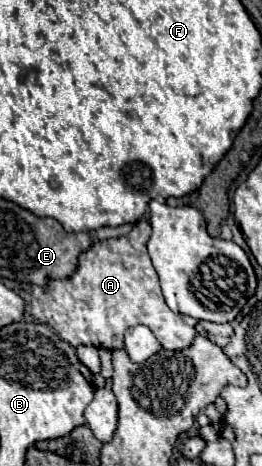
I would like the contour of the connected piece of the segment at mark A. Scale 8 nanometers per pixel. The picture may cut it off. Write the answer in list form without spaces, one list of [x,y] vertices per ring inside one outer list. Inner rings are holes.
[[[143,218],[135,224],[135,228],[129,232],[129,236],[111,238],[103,242],[95,242],[87,252],[79,256],[77,270],[71,278],[65,280],[49,280],[45,288],[31,286],[31,314],[41,322],[51,326],[61,340],[69,342],[73,348],[77,346],[95,346],[105,350],[117,350],[124,347],[123,336],[127,328],[143,324],[147,326],[161,346],[165,350],[185,350],[191,346],[193,338],[197,336],[197,330],[189,324],[185,324],[181,314],[173,314],[161,294],[157,272],[151,264],[151,258],[147,254],[147,240],[151,234],[149,222]]]

